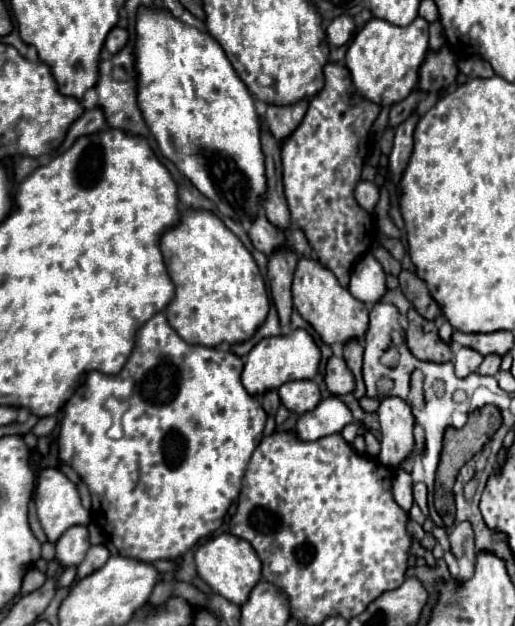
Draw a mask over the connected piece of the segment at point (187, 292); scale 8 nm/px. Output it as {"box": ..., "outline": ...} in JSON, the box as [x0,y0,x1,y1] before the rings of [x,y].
{"box":[159,210,270,348],"outline":[[[191,210],[179,226],[163,234],[159,246],[177,290],[177,298],[167,306],[165,316],[187,344],[213,348],[221,342],[239,344],[255,334],[270,308],[265,282],[249,250],[215,214]]]}

